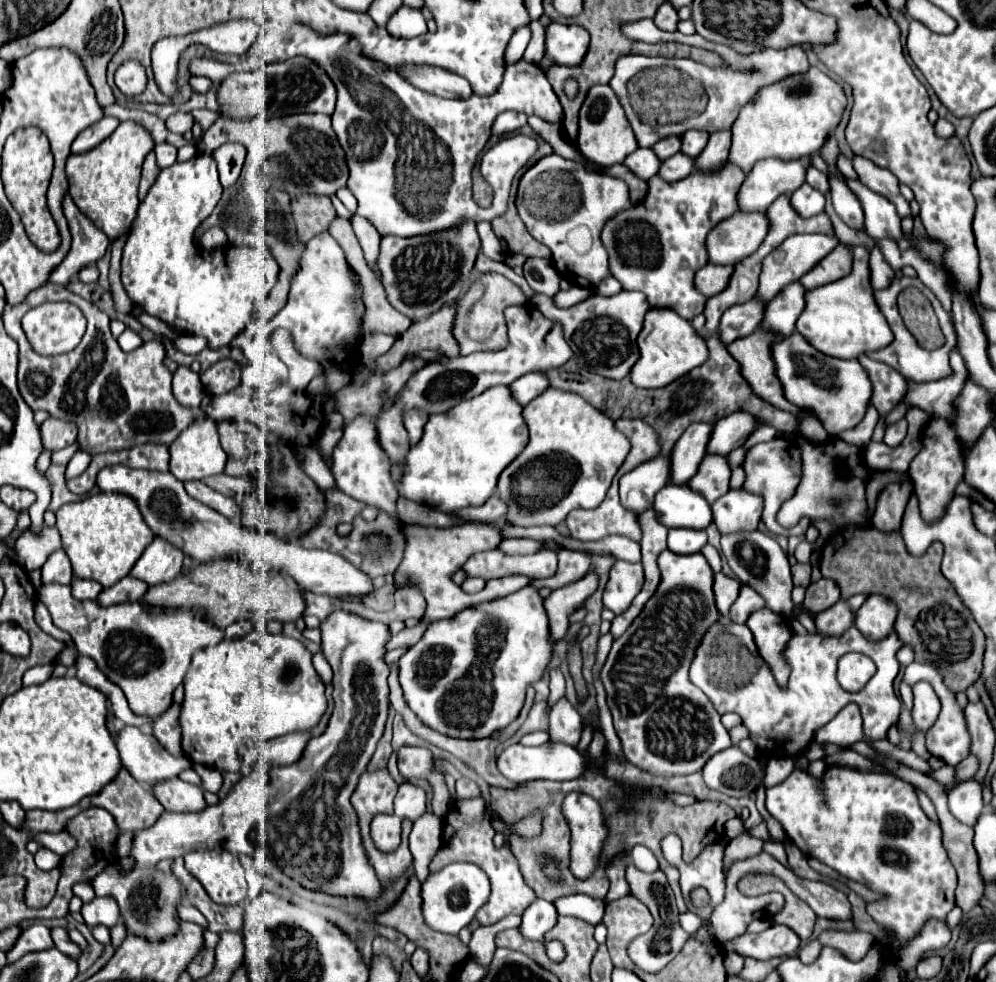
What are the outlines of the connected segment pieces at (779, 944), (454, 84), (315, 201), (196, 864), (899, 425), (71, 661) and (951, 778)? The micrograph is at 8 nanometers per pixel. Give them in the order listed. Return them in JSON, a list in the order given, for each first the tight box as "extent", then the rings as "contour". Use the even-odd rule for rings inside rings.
[{"extent":[726,924,800,960],"contour":[[[774,924],[760,934],[744,934],[732,942],[726,942],[728,952],[738,952],[740,956],[752,956],[756,960],[770,960],[770,958],[784,958],[792,956],[800,948],[800,938],[788,928]]]},{"extent":[400,66,472,98],"contour":[[[404,66],[400,74],[412,82],[416,88],[440,96],[440,98],[470,98],[472,88],[470,84],[452,72],[434,68],[434,66]]]},{"extent":[292,194,336,242],"contour":[[[304,194],[294,200],[292,210],[294,210],[298,238],[302,242],[308,242],[312,236],[328,230],[330,222],[336,218],[336,210],[330,198],[324,198],[324,196]]]},{"extent":[184,850,248,906],"contour":[[[202,850],[184,856],[192,876],[200,880],[210,898],[222,906],[238,906],[248,892],[244,868],[224,850]]]},{"extent":[884,418,906,446],"contour":[[[902,418],[902,420],[898,420],[896,424],[892,424],[892,426],[888,426],[886,428],[886,434],[884,434],[884,442],[888,444],[888,446],[898,446],[904,438],[906,438],[906,420]]]},{"extent":[38,584,224,718],"contour":[[[44,584],[38,598],[48,606],[52,622],[68,632],[76,644],[76,648],[66,647],[59,654],[58,663],[74,667],[78,652],[94,658],[100,672],[122,688],[132,712],[140,716],[156,718],[164,714],[172,704],[172,692],[190,666],[192,652],[224,640],[224,632],[208,622],[202,610],[194,608],[162,610],[158,606],[146,606],[142,600],[106,608],[96,600],[72,598],[70,586],[60,584]]]},{"extent":[928,764,955,787],"contour":[[[946,764],[938,770],[932,770],[928,776],[949,787],[955,781],[955,769]]]}]

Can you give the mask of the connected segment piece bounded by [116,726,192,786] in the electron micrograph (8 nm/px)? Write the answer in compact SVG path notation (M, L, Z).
M126 726L124 730L120 730L118 734L118 740L116 740L116 746L118 746L118 752L120 752L120 760L122 760L122 766L144 786L156 786L158 782L164 782L164 780L172 780L172 778L178 778L182 770L190 768L192 762L186 758L186 756L172 756L168 754L158 742L156 738L152 738L152 734L142 734L138 728L134 726Z

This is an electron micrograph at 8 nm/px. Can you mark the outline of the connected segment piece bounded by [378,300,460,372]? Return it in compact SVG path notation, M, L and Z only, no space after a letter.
M456 300L444 304L436 314L410 324L410 328L400 334L394 346L380 358L382 372L394 370L406 354L416 354L422 350L440 350L448 358L456 358L460 354L460 346L452 336L456 316Z

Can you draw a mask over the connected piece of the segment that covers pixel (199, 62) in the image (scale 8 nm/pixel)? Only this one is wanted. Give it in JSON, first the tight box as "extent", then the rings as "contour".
{"extent":[188,58,238,82],"contour":[[[194,58],[194,60],[190,60],[188,70],[190,70],[190,74],[206,76],[212,82],[220,82],[220,78],[236,72],[238,68],[234,64],[226,64],[226,62],[214,60],[214,58]]]}

